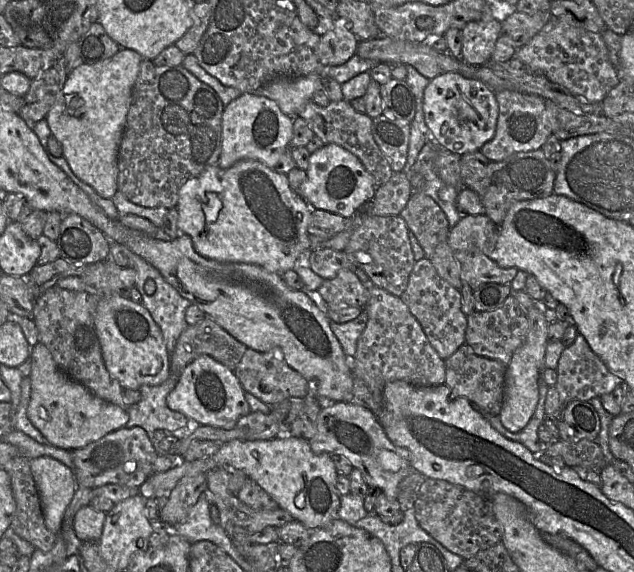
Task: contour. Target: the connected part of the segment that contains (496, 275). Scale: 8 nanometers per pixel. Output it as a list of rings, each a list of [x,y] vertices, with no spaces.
[[[463,214],[458,223],[449,229],[447,244],[460,267],[460,278],[463,284],[472,289],[483,283],[509,285],[518,273],[517,268],[499,266],[491,255],[498,240],[498,226],[486,215]]]

